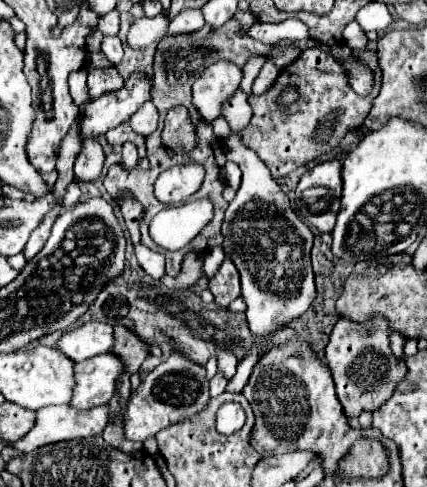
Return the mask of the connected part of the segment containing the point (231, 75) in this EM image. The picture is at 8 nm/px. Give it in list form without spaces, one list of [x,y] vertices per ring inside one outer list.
[[[218,62],[202,72],[200,80],[194,82],[192,102],[204,120],[212,122],[220,116],[222,102],[238,90],[240,78],[242,70],[232,62]]]

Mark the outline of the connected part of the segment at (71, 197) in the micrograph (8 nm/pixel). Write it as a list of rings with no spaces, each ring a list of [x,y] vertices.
[[[74,180],[74,182],[68,186],[66,196],[62,198],[62,206],[64,206],[64,208],[72,208],[72,206],[78,202],[78,198],[80,198],[80,194],[82,194],[80,184],[82,184],[80,180]]]

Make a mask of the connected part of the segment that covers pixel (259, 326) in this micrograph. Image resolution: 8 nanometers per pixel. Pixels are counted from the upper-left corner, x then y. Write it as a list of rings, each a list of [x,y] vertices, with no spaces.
[[[230,132],[230,136],[226,138],[226,158],[240,166],[242,184],[236,192],[236,198],[226,208],[226,216],[222,222],[226,246],[222,248],[240,272],[242,298],[246,302],[244,314],[250,334],[254,336],[254,348],[250,348],[248,354],[238,362],[236,374],[228,382],[226,390],[242,392],[254,364],[262,356],[262,348],[274,338],[278,330],[282,330],[294,318],[302,316],[316,298],[314,274],[310,264],[314,234],[302,220],[298,220],[296,212],[290,208],[288,196],[272,180],[266,164],[258,160],[256,152],[248,148],[236,132]]]

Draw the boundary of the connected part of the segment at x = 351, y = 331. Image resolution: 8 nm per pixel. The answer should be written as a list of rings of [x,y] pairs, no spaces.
[[[372,316],[366,324],[354,324],[346,318],[340,318],[330,334],[326,346],[328,368],[336,384],[338,400],[346,412],[346,418],[358,418],[362,412],[374,412],[394,394],[394,388],[400,380],[406,378],[406,362],[396,358],[390,350],[390,322],[384,316]]]

